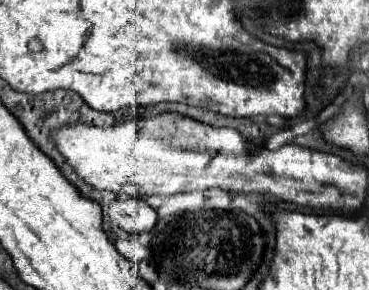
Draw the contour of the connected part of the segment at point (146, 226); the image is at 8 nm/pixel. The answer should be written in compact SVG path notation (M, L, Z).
M119 199L109 207L113 225L121 227L131 235L147 233L157 225L157 213L143 199Z

